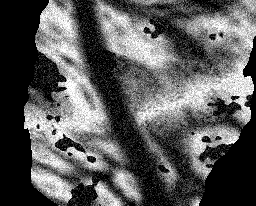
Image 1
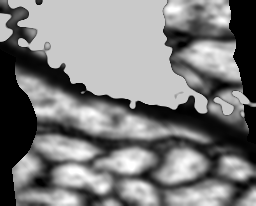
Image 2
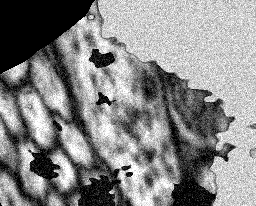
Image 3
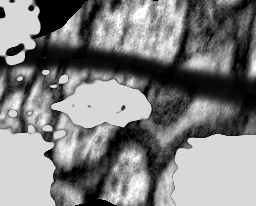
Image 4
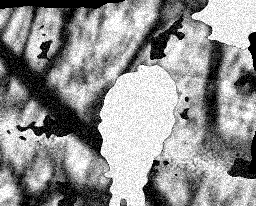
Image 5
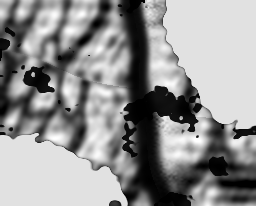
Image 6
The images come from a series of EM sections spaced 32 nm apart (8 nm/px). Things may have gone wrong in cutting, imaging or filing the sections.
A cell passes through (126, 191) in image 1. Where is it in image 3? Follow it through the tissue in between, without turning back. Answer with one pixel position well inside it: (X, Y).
(64, 174)

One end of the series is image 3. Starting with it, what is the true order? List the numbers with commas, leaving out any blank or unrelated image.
3, 1, 2, 6, 4, 5

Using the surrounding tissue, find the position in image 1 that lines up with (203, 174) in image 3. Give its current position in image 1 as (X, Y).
(192, 143)

